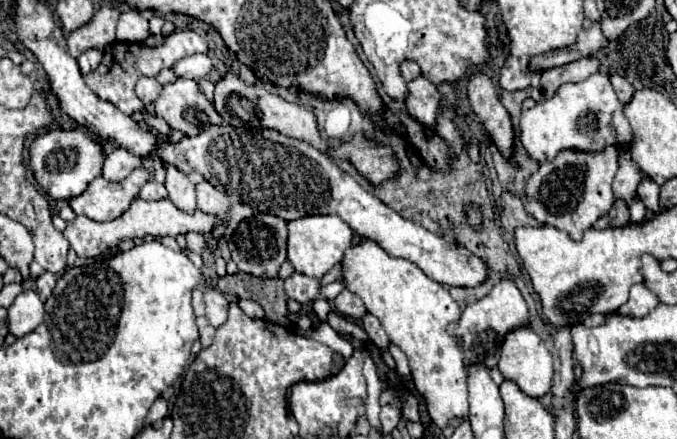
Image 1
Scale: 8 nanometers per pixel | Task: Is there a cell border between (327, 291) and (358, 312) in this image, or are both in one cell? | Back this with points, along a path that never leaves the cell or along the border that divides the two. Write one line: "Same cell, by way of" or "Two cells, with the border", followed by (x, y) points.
Two cells, with the border (334, 299), (345, 288)

